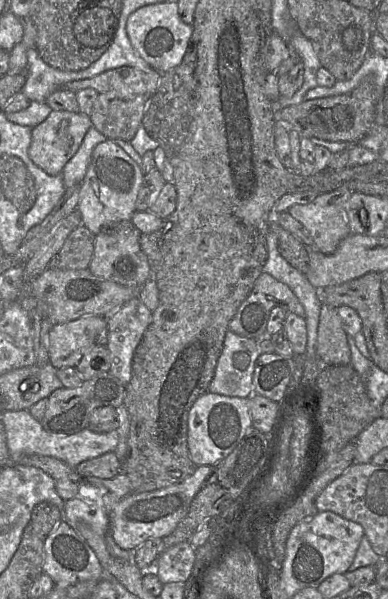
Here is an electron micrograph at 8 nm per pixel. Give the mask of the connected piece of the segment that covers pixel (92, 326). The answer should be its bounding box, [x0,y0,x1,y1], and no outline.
[49,316,107,369]

